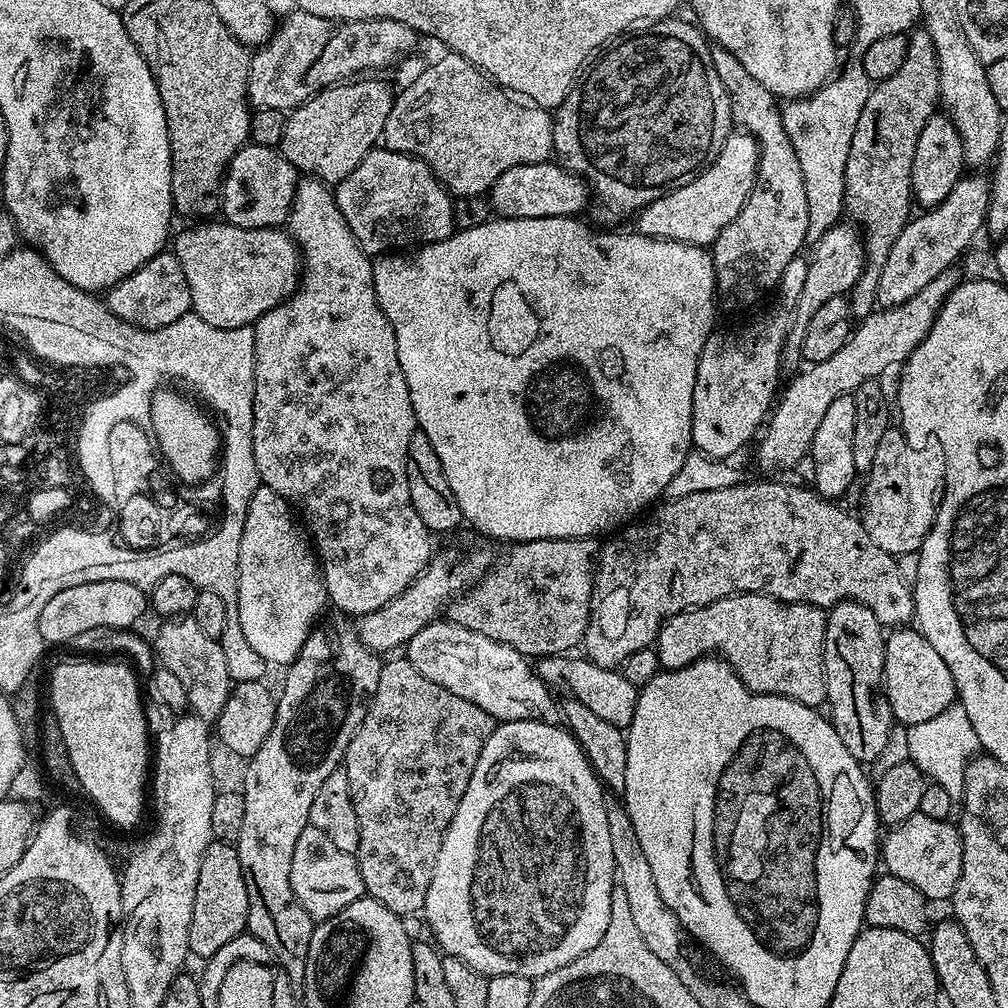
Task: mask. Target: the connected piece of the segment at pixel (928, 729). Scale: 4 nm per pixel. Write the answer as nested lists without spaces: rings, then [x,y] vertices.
[[[953,702],[935,718],[907,727],[909,760],[912,761],[931,783],[938,784],[950,793],[953,802],[964,798],[964,769],[969,760],[981,751],[978,734],[970,726],[970,714],[958,702]]]

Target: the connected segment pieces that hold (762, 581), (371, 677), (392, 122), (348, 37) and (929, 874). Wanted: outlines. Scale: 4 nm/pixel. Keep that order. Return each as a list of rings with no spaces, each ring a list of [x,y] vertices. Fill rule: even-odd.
[[[772,478],[760,479],[764,480],[756,480],[753,484],[741,482],[724,489],[706,490],[705,493],[689,494],[677,500],[665,499],[663,503],[656,506],[661,506],[661,508],[653,507],[651,509],[653,512],[649,520],[637,519],[635,522],[625,523],[619,531],[612,534],[617,534],[617,536],[609,535],[607,537],[609,540],[602,544],[598,552],[596,580],[592,583],[592,609],[588,615],[588,625],[582,641],[583,655],[587,659],[593,660],[603,668],[616,668],[623,665],[624,660],[630,658],[630,654],[634,654],[634,650],[651,648],[655,645],[656,636],[660,633],[660,628],[668,617],[679,612],[686,612],[689,608],[701,608],[710,602],[718,602],[727,596],[738,596],[741,592],[759,592],[762,596],[773,596],[775,600],[784,600],[787,604],[812,604],[815,608],[825,610],[831,608],[839,600],[856,600],[862,606],[874,610],[880,624],[908,626],[913,623],[916,604],[912,600],[912,588],[904,582],[902,574],[899,573],[897,557],[873,543],[873,539],[863,528],[863,522],[859,515],[851,516],[850,513],[843,512],[836,505],[839,503],[821,496],[811,487],[808,487],[809,489],[799,488],[796,484],[775,484],[772,481],[775,479]]]
[[[317,627],[308,635],[302,650],[291,664],[287,665],[284,685],[280,692],[278,688],[276,696],[276,717],[270,734],[266,734],[262,746],[258,746],[256,753],[246,760],[242,826],[234,847],[242,866],[242,878],[246,882],[247,931],[268,947],[272,960],[286,974],[288,987],[296,994],[304,991],[306,950],[312,937],[314,921],[310,914],[306,914],[290,886],[290,862],[294,856],[294,846],[298,842],[298,834],[309,827],[310,802],[314,802],[318,786],[322,786],[322,782],[326,782],[326,778],[330,778],[330,774],[341,767],[346,746],[364,717],[366,702],[376,693],[381,663],[381,657],[366,650],[355,634],[348,633],[347,636],[332,628]]]
[[[455,54],[444,55],[448,56],[442,57],[437,64],[430,65],[425,72],[418,73],[409,82],[408,88],[402,89],[393,99],[384,127],[383,147],[405,152],[407,156],[417,156],[426,162],[440,183],[456,198],[483,197],[496,185],[496,180],[514,166],[542,164],[553,155],[553,117],[547,112],[547,107],[517,98],[509,89],[501,88],[489,79],[466,58]]]
[[[292,10],[284,25],[275,29],[272,39],[251,53],[249,105],[256,110],[298,108],[326,87],[367,73],[367,68],[384,68],[394,63],[411,46],[412,39],[412,29],[397,20],[331,20]]]
[[[916,812],[900,824],[891,825],[887,829],[888,837],[883,837],[878,852],[887,875],[902,878],[902,882],[910,882],[914,890],[924,895],[925,900],[947,901],[952,891],[958,886],[958,878],[962,874],[962,838],[960,829],[952,820],[926,818],[926,814]]]

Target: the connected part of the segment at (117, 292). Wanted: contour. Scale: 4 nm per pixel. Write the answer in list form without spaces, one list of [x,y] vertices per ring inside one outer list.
[[[171,251],[158,253],[150,262],[128,276],[122,283],[111,289],[110,307],[118,317],[142,328],[161,328],[170,322],[178,322],[187,312],[192,311],[190,286],[179,259]]]

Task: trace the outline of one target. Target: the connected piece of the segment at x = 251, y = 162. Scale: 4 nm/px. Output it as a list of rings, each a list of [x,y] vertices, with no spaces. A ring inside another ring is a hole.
[[[251,142],[245,144],[244,147],[236,153],[235,158],[233,158],[231,164],[228,165],[224,174],[222,181],[222,196],[224,192],[224,215],[222,215],[223,219],[229,224],[236,224],[238,227],[246,228],[276,228],[277,226],[283,225],[290,215],[292,199],[296,196],[297,179],[298,173],[296,169],[292,167],[290,162],[286,162],[286,158],[275,147],[253,144]]]

